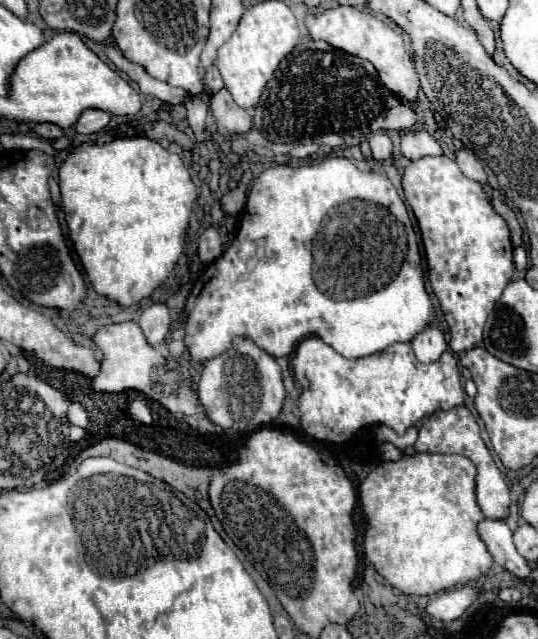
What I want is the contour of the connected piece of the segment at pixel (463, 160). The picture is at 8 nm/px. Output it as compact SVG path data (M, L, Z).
M465 149L457 151L457 163L459 163L461 171L463 171L469 179L475 179L475 181L479 181L479 183L485 183L485 181L487 181L485 171L483 171L483 165L481 165L481 161L475 157L475 153L465 151Z

